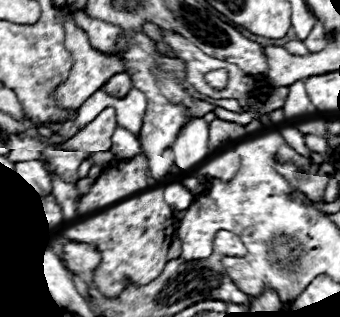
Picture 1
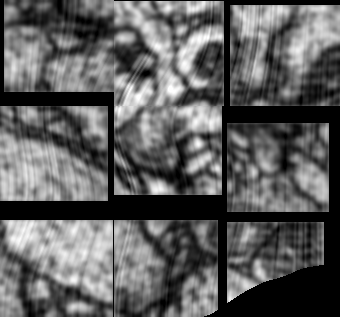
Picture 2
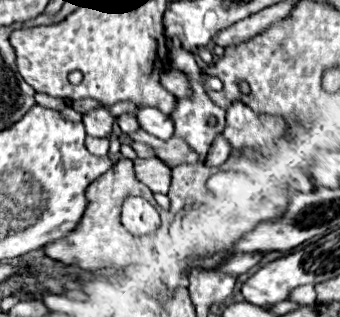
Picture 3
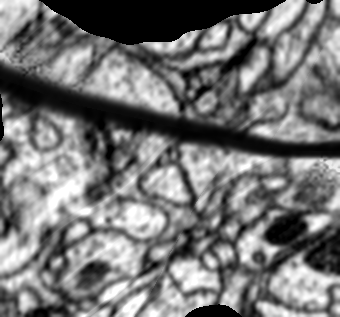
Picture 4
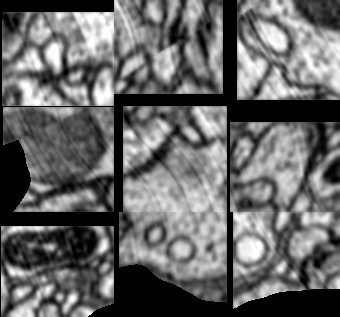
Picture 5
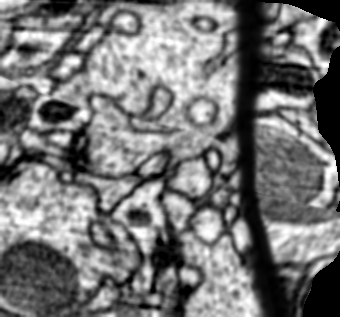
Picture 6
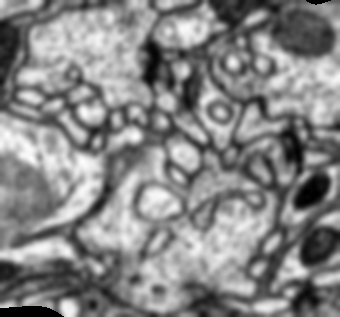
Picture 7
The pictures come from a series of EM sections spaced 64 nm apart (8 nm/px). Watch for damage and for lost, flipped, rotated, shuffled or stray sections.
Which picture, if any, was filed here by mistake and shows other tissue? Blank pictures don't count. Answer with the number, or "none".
2

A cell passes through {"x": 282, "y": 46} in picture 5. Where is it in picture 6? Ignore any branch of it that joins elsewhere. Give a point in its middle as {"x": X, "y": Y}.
{"x": 99, "y": 235}

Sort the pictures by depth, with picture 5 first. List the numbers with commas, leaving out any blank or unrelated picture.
5, 6, 7, 3, 1, 4

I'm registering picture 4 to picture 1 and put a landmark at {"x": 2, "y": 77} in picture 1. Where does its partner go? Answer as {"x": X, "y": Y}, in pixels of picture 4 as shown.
{"x": 296, "y": 76}

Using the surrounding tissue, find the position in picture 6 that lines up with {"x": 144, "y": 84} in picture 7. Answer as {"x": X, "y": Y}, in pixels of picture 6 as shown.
{"x": 187, "y": 267}

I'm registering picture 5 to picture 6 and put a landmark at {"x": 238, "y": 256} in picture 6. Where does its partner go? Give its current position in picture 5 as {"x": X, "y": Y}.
{"x": 114, "y": 34}

